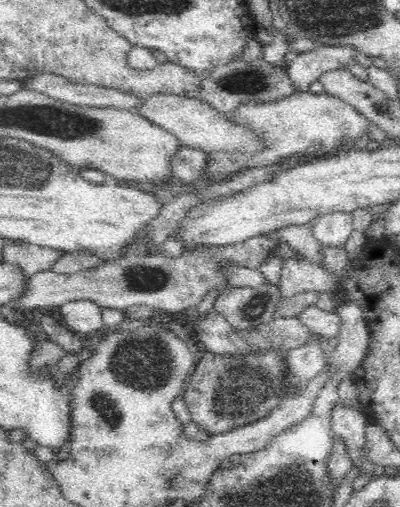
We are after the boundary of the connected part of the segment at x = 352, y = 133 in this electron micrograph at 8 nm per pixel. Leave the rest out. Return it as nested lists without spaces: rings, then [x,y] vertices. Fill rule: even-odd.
[[[311,91],[306,92],[296,92],[295,94],[292,94],[292,96],[287,96],[286,98],[274,101],[274,102],[266,102],[262,104],[250,104],[249,102],[244,102],[244,104],[240,104],[238,106],[238,110],[234,110],[234,113],[230,114],[232,116],[232,121],[236,121],[236,123],[240,123],[240,125],[246,125],[248,129],[252,129],[258,137],[260,137],[260,141],[264,143],[264,148],[262,150],[258,150],[258,152],[246,152],[244,154],[243,152],[205,152],[206,155],[208,155],[208,166],[206,166],[206,170],[204,170],[204,174],[200,176],[200,182],[194,182],[195,185],[198,184],[199,186],[208,184],[210,182],[219,182],[220,180],[225,180],[238,172],[242,172],[244,169],[249,168],[256,168],[256,167],[262,167],[262,166],[271,166],[272,164],[279,164],[282,162],[282,160],[286,159],[288,156],[292,156],[292,154],[298,154],[298,152],[304,152],[304,150],[308,150],[308,148],[312,148],[312,146],[325,146],[326,148],[330,150],[334,150],[335,148],[338,148],[344,140],[348,140],[350,142],[353,142],[354,146],[362,145],[367,140],[368,132],[371,129],[374,129],[372,124],[368,122],[368,119],[364,118],[360,112],[356,111],[356,108],[352,107],[352,105],[348,104],[347,102],[344,102],[340,97],[330,95],[330,93],[326,91],[320,92],[320,94],[314,94]]]

